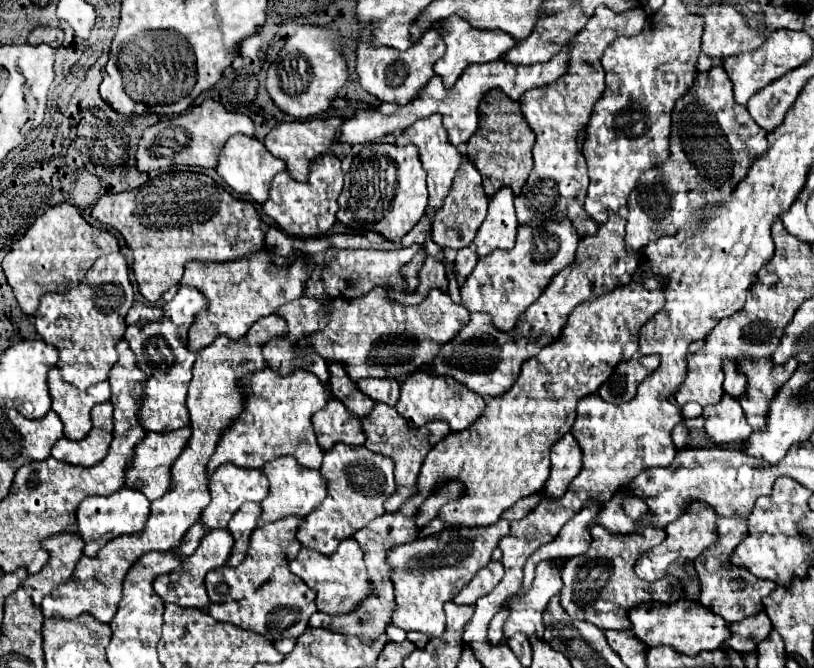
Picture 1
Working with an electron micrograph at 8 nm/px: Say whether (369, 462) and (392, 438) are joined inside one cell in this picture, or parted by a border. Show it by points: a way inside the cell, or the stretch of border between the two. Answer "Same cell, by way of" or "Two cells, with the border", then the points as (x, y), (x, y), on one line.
Two cells, with the border (364, 446), (372, 452), (386, 455), (394, 463), (396, 492), (384, 502), (385, 513)

